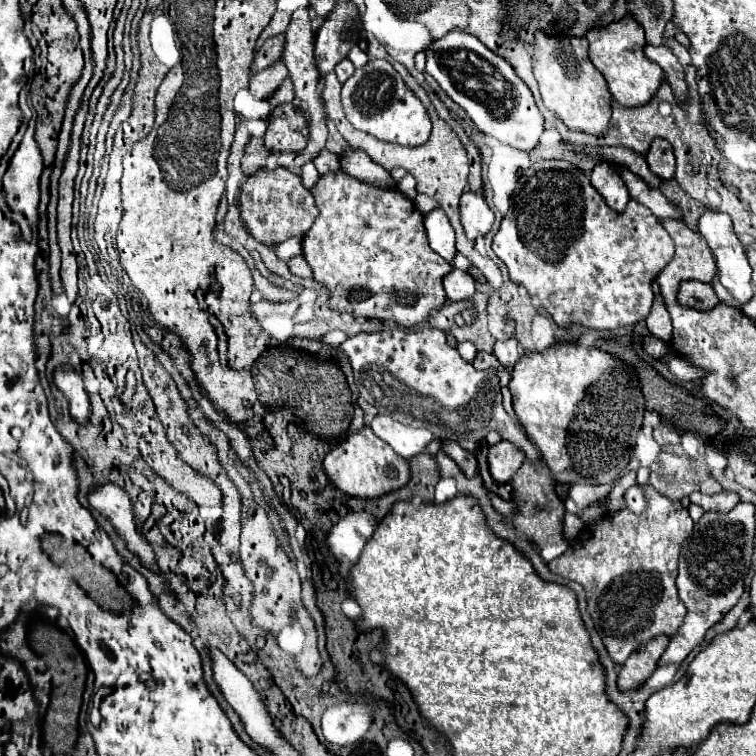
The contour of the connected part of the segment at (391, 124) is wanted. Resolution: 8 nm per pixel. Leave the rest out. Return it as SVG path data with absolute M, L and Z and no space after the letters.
M374 59L368 61L364 67L356 69L356 73L342 85L342 107L346 119L356 129L366 131L372 137L378 137L380 141L396 143L402 147L418 147L424 145L430 137L432 125L424 105L404 85L402 77L388 61Z

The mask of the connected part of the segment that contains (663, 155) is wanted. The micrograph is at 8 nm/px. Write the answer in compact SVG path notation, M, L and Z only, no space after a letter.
M658 139L652 143L648 155L646 155L650 171L660 179L674 179L674 153L668 141Z

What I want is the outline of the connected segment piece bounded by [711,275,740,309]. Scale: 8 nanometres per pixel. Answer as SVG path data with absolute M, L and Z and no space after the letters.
M717 275L714 276L712 280L712 285L713 288L720 299L720 301L728 306L735 307L735 308L740 308L739 302L734 299L730 293L718 282L717 280Z

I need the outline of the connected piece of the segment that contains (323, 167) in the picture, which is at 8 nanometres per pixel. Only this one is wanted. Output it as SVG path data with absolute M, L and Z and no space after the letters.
M320 151L318 157L314 157L314 165L318 173L328 173L328 171L338 171L338 155L330 151Z

